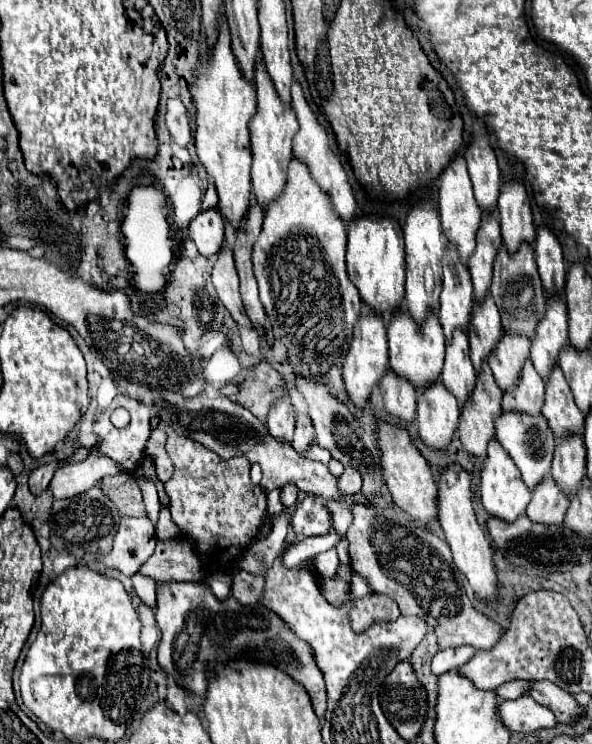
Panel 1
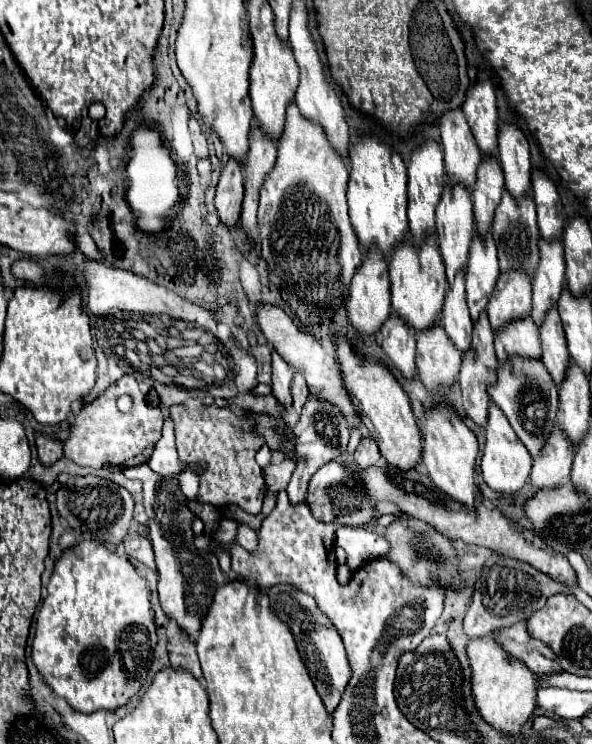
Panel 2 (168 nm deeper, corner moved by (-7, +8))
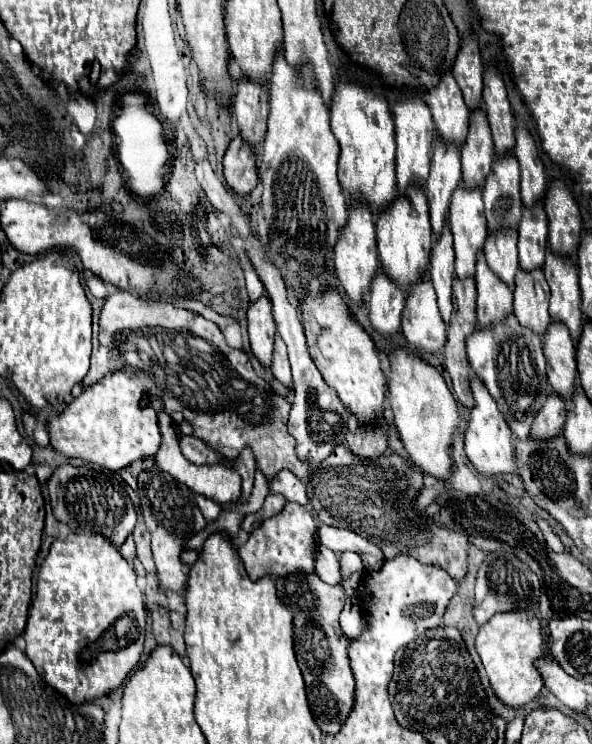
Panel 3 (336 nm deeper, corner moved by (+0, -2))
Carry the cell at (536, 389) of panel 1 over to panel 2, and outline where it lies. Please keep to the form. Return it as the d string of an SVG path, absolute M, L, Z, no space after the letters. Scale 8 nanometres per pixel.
M531 314L529 318L517 318L517 322L505 326L505 330L495 330L495 352L501 362L513 354L523 358L541 358L539 332Z

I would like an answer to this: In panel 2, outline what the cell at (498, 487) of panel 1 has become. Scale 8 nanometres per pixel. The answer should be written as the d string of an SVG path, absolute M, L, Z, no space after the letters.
M493 402L489 404L485 432L487 432L485 434L485 448L483 448L483 456L481 456L481 472L483 472L485 482L501 494L513 494L513 492L521 490L529 478L529 472L531 472L531 454L525 448L525 444L519 440L519 436L515 434L511 424L507 422L501 408L497 408Z

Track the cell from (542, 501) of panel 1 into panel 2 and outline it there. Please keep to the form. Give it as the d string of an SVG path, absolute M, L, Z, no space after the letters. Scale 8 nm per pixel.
M555 426L553 434L545 440L545 446L537 458L533 458L531 482L537 488L555 488L561 486L563 480L571 474L573 462L573 442L561 434L561 428Z

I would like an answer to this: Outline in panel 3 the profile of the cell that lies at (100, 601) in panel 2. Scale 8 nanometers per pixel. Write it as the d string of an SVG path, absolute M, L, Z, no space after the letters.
M74 532L64 542L56 540L50 546L50 554L38 570L36 596L32 600L28 624L24 628L26 656L46 684L58 690L72 704L94 702L100 696L114 692L138 666L144 650L144 624L144 596L136 586L136 572L132 570L130 562L126 562L118 548L106 542L104 536Z

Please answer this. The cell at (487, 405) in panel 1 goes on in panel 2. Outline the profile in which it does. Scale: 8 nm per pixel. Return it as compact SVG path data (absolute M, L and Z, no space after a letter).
M481 314L481 318L477 322L473 322L471 348L469 348L469 354L463 354L461 378L459 378L461 380L463 402L465 402L465 412L479 426L483 426L487 422L487 408L489 408L487 386L489 386L489 382L493 384L493 380L495 380L495 366L497 366L497 356L495 356L495 350L493 350L493 330L489 326L487 314Z

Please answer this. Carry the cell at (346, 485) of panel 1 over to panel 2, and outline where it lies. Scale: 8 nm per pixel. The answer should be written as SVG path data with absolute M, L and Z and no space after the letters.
M363 436L357 450L355 450L355 464L359 468L369 468L381 458L381 452L371 436Z

